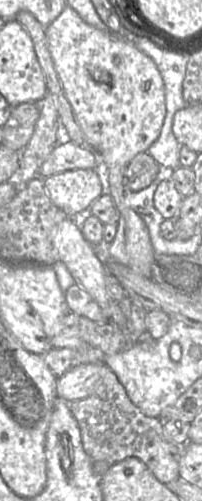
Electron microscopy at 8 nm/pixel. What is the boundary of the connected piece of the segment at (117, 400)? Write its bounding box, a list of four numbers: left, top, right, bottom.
[69,362,182,484]

